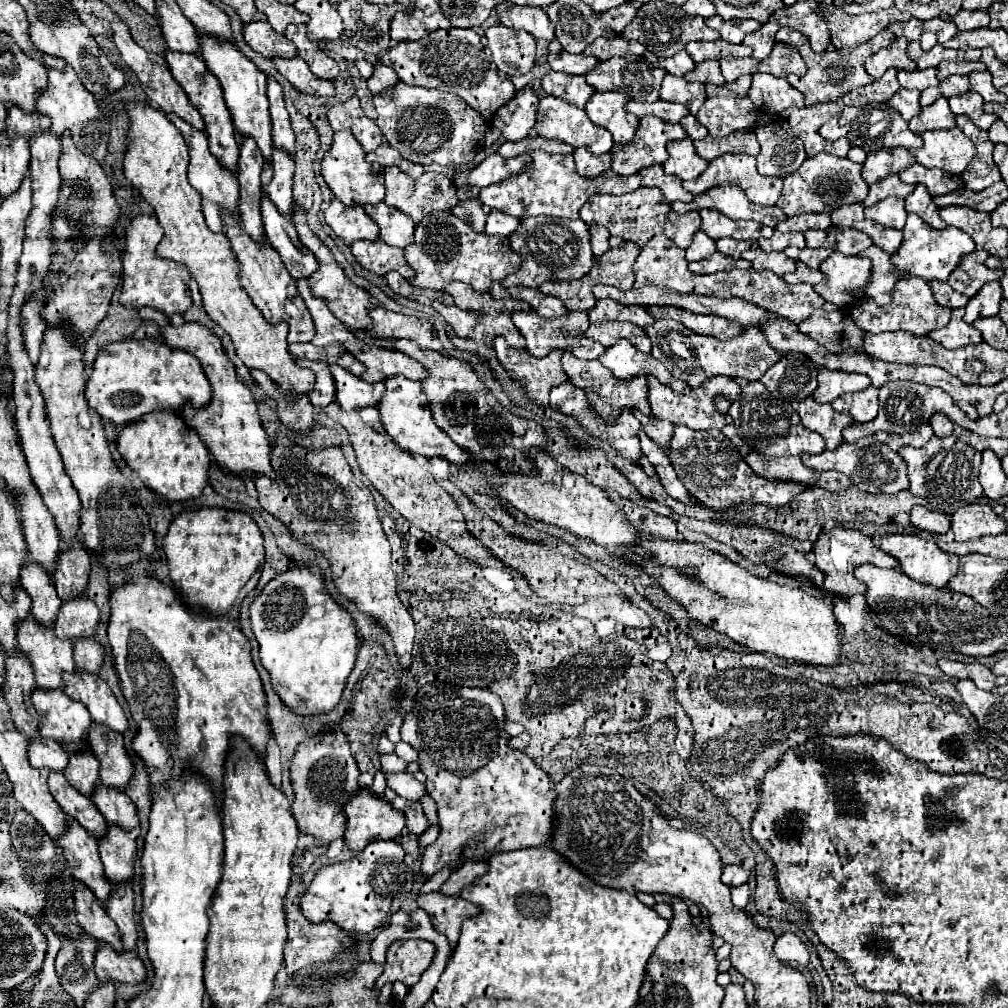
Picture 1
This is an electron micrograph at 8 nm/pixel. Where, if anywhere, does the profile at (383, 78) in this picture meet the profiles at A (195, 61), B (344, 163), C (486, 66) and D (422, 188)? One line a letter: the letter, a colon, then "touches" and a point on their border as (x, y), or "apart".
A: apart
B: apart
C: touches (390, 68)
D: apart

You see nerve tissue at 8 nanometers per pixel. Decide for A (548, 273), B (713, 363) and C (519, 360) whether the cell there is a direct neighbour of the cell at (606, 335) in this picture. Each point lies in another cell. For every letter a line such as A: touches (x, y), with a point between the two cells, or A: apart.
A: apart
B: touches (648, 338)
C: apart

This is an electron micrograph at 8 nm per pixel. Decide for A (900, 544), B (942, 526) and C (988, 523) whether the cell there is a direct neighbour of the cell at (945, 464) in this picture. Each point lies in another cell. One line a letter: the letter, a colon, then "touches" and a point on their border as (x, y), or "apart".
A: apart
B: touches (939, 512)
C: touches (965, 503)

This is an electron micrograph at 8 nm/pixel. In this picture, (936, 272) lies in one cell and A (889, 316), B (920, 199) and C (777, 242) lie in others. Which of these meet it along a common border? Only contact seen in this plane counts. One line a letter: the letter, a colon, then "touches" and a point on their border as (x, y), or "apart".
A: touches (920, 277)
B: touches (926, 222)
C: apart

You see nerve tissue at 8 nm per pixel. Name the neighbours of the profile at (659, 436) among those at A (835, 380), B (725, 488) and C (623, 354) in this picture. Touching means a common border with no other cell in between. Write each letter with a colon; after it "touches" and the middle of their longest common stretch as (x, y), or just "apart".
A: apart
B: touches (670, 439)
C: apart

